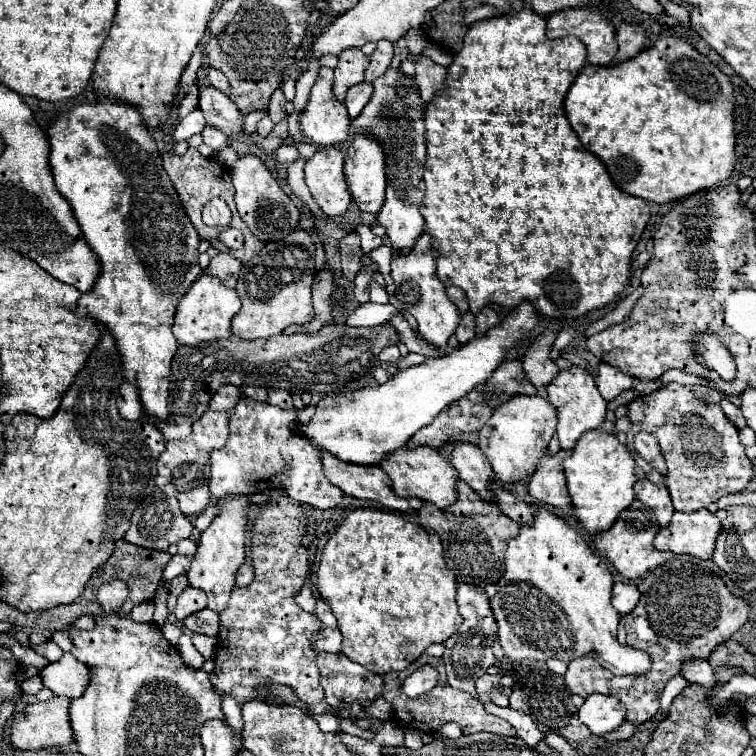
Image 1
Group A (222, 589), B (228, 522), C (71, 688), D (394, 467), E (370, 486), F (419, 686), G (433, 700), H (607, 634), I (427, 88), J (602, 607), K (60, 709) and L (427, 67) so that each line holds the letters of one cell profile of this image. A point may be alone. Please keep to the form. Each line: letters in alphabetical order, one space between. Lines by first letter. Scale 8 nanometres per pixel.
A B
C
D
E
F
G
H J
I L
K

